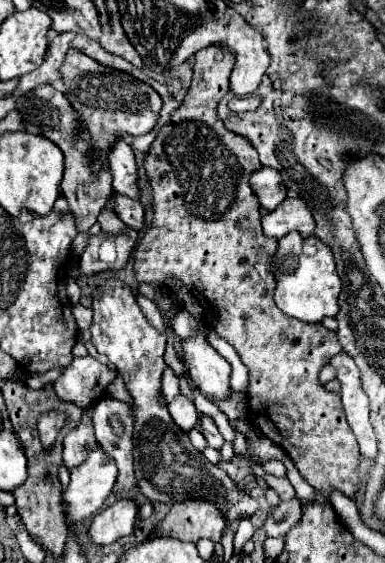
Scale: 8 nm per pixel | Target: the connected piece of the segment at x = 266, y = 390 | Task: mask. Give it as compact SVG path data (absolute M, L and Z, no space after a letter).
M211 46L211 48L203 48L195 54L195 64L193 64L193 82L191 82L191 88L183 100L183 104L173 112L171 116L171 122L167 126L161 128L161 132L157 134L155 142L151 144L151 150L145 158L145 170L147 170L147 176L151 180L151 186L153 186L153 208L155 208L155 218L153 222L147 226L143 238L139 240L139 246L135 248L135 258L133 258L133 270L135 270L135 280L137 280L137 286L139 284L157 284L157 286L163 286L167 288L167 280L169 278L175 278L179 282L183 282L185 288L189 288L191 296L195 298L195 302L203 308L203 314L205 314L205 320L211 322L213 330L223 338L227 340L235 350L237 354L241 356L243 364L249 368L249 392L247 392L247 398L249 398L249 408L253 410L253 414L261 416L261 418L253 418L251 424L261 430L265 436L269 436L277 446L281 446L289 456L291 460L295 462L297 470L301 472L301 476L317 490L321 490L325 496L329 496L329 492L335 488L335 490L341 490L345 496L355 496L357 492L357 484L359 484L359 474L357 474L357 466L359 466L359 446L357 446L357 440L345 420L345 414L343 414L343 406L341 406L341 396L337 392L329 392L325 390L321 384L319 384L319 370L329 364L329 360L341 352L341 344L337 342L337 336L335 332L327 330L323 324L307 324L307 322L301 322L301 320L295 320L295 318L289 318L289 316L283 316L283 312L279 312L279 308L275 308L275 300L273 300L273 294L275 294L275 280L263 280L259 276L259 272L255 270L255 262L257 262L257 256L263 252L263 246L265 246L265 236L263 236L263 230L261 230L261 214L259 214L259 198L255 196L255 192L251 190L249 186L249 178L251 178L251 172L257 172L261 168L261 162L259 162L259 156L255 152L255 148L249 144L249 140L245 140L243 136L235 134L235 132L229 132L223 122L217 118L217 104L219 100L229 92L229 76L231 76L231 68L235 64L235 58L231 56L229 50L225 48L219 48L219 46Z

